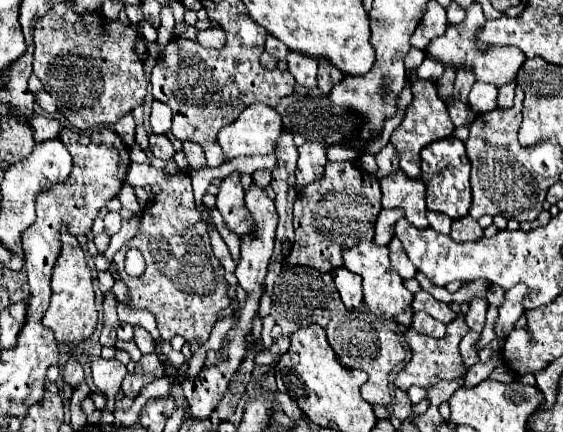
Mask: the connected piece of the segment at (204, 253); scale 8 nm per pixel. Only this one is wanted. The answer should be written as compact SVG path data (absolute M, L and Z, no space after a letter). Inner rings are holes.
M133 162L130 164L126 174L126 182L133 187L153 187L161 188L159 194L155 194L153 202L143 210L141 216L141 226L139 232L135 234L135 238L129 240L129 244L119 250L115 254L115 262L119 266L119 274L121 280L125 282L127 290L129 290L129 306L133 310L149 310L155 320L157 320L157 328L161 332L163 340L171 340L175 334L181 334L187 342L197 340L201 346L209 340L209 334L213 330L213 324L217 322L217 316L223 308L227 308L229 296L227 296L227 282L223 278L223 266L219 264L219 260L213 256L211 252L211 244L207 240L207 230L205 224L199 218L199 212L195 210L195 200L193 200L193 188L191 188L191 178L187 172L177 172L175 176L165 176L161 169L151 166L149 163L138 164ZM127 248L139 248L147 268L141 276L129 276L125 272L125 250Z

